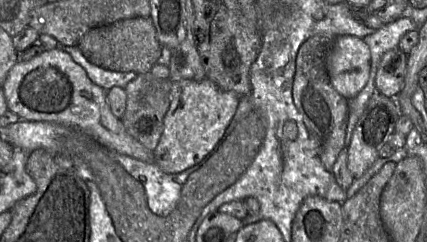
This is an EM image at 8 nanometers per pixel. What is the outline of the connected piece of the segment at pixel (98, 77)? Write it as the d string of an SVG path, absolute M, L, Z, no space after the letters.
M58 42L58 47L61 47L63 50L68 52L72 56L72 58L85 69L92 82L101 86L106 91L113 87L125 88L127 83L129 83L138 75L133 71L112 71L97 66L91 63L84 56L78 45L68 46Z

